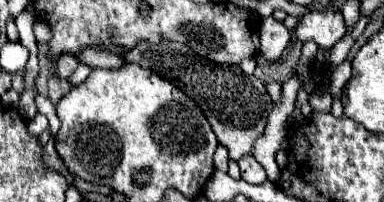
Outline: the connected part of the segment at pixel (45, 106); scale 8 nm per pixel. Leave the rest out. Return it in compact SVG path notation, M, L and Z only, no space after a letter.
M38 94L38 96L36 96L36 106L38 106L38 112L44 114L44 116L50 120L50 132L56 134L58 128L60 128L60 122L58 122L58 116L56 116L56 112L54 112L54 104L52 104L48 98L44 98L44 96Z

